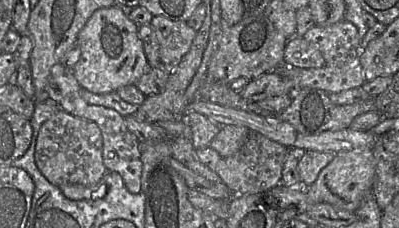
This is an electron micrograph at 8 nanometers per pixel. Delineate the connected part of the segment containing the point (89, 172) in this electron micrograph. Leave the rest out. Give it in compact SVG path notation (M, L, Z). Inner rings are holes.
M61 109L40 127L34 161L41 174L57 187L66 183L93 186L107 172L102 157L102 135L97 124Z

